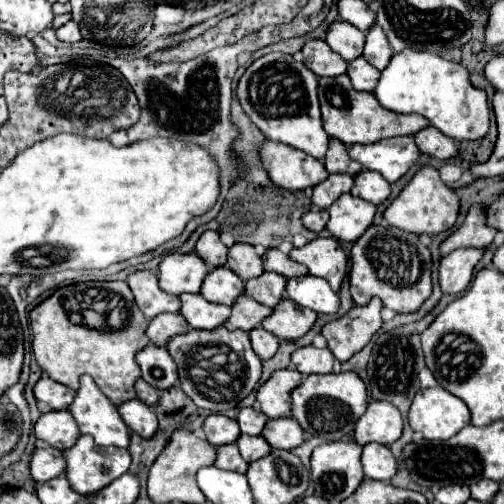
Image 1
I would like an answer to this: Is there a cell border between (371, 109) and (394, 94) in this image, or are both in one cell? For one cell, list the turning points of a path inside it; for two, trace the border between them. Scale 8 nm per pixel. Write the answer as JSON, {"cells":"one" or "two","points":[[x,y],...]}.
{"cells":"two","points":[[373,93],[379,104],[383,108],[387,108],[388,111],[398,112],[399,114],[420,114],[430,122],[430,125]]}

